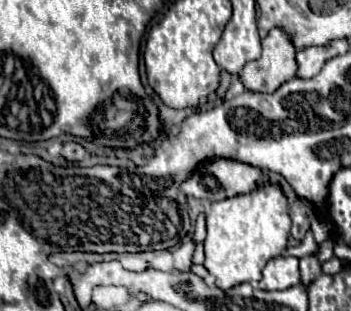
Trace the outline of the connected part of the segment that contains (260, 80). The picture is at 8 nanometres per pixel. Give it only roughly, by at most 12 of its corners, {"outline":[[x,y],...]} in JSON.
{"outline":[[281,29],[261,41],[261,57],[239,79],[275,93],[295,77],[295,47]]}

